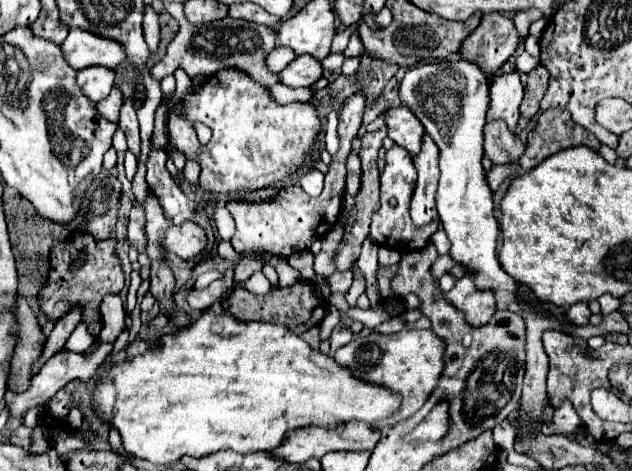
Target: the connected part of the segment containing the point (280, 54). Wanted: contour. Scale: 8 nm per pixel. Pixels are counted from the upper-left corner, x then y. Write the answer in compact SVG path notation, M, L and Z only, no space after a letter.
M280 47L280 49L274 49L270 55L268 55L268 67L270 67L270 71L282 71L284 67L286 67L286 63L290 63L292 59L294 59L296 55L294 55L294 51L290 51L290 47L286 49L286 47Z

